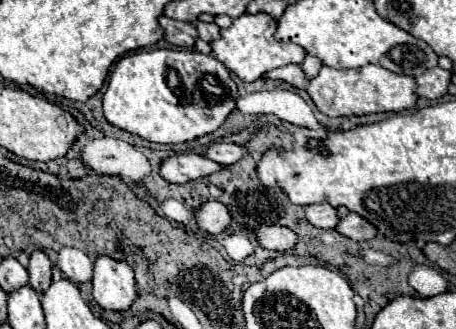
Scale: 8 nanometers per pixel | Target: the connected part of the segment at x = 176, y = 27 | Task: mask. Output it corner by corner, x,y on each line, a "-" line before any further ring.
159,17
159,23
165,29
165,39
175,47
191,49
195,45
195,41
199,39
195,23
175,21
175,19
169,19
169,17

